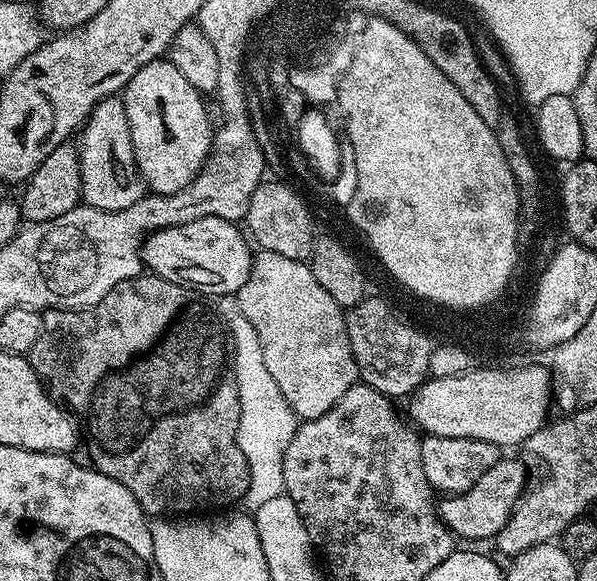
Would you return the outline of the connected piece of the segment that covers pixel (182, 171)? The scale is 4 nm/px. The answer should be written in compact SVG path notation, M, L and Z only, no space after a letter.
M160 59L141 67L129 79L121 96L129 119L133 155L144 186L152 193L181 191L201 171L211 152L213 128L207 118L204 94L171 61Z

